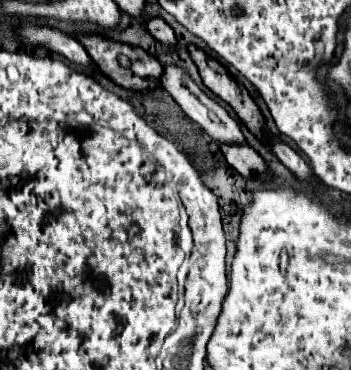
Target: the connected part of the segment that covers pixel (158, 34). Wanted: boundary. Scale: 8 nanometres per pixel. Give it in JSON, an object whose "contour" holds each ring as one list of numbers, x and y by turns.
{"contour":[[148,18,148,20,146,20,146,30,148,30,158,42,162,42,162,44,168,44,168,46,176,44,176,36,174,36,172,28,170,28,162,18]]}

